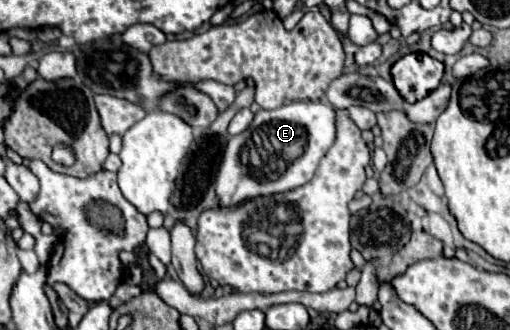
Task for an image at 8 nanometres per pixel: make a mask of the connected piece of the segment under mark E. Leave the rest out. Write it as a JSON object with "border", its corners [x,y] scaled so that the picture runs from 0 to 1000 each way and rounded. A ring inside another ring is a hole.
{"border":[[[567,309],[539,333],[508,333],[492,382],[449,418],[422,539],[433,630],[473,630],[512,600],[578,576],[610,545],[629,479],[657,424],[657,333],[641,309]]]}

